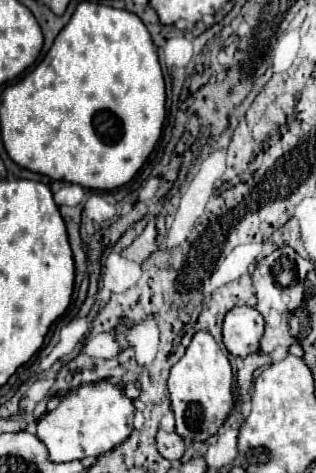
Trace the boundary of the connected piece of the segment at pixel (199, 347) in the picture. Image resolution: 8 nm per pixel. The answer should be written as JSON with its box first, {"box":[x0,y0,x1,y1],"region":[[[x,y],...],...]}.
{"box":[168,332,234,442],"region":[[[196,332],[186,354],[172,366],[168,378],[176,434],[186,442],[206,442],[228,420],[234,410],[234,374],[228,358],[210,332]]]}

